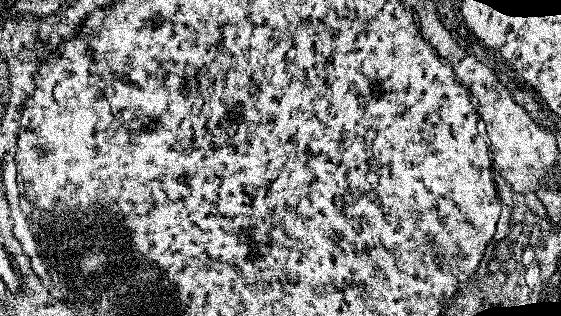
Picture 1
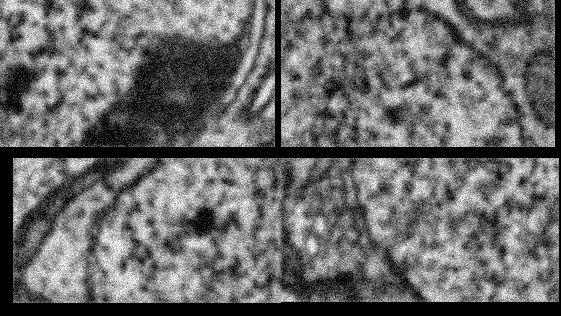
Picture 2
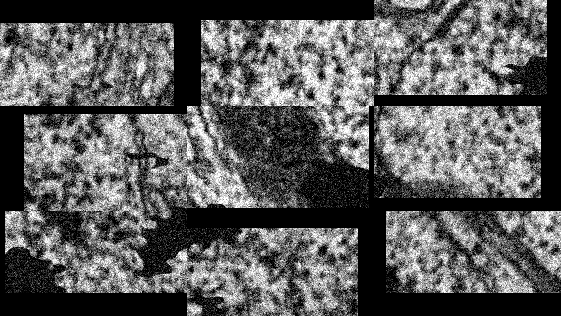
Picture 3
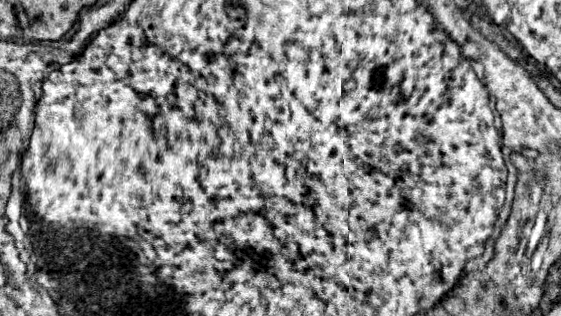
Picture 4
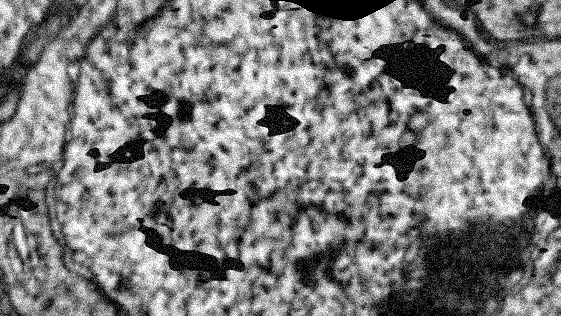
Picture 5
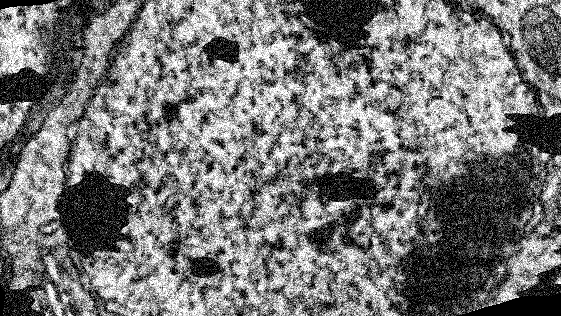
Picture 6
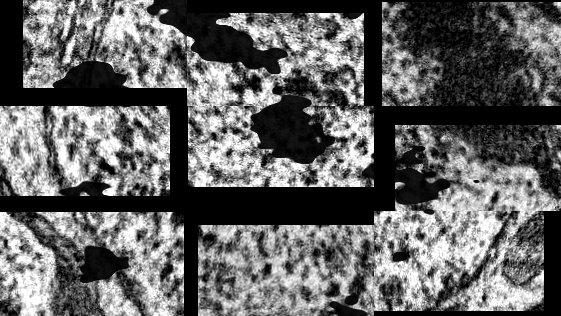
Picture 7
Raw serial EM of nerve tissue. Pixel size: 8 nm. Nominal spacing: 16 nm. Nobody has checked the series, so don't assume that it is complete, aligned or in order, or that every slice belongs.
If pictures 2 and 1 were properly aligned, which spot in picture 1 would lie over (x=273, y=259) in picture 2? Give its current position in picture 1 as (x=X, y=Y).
(x=308, y=131)

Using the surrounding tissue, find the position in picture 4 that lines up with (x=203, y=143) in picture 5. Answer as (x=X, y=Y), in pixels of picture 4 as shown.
(x=355, y=113)

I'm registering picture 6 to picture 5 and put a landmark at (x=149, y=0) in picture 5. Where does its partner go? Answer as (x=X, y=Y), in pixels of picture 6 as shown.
(x=121, y=16)

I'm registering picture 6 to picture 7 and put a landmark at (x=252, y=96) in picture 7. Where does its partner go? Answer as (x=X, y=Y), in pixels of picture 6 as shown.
(x=274, y=234)

